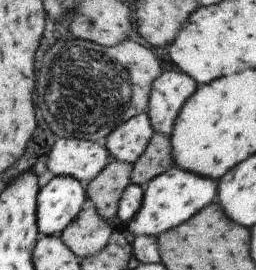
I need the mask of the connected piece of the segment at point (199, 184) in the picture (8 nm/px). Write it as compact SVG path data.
M172 165L169 170L157 178L153 178L144 188L142 209L136 218L127 223L127 231L131 235L155 236L156 238L167 230L186 222L193 214L197 214L203 207L215 201L217 195L216 180L193 175Z

